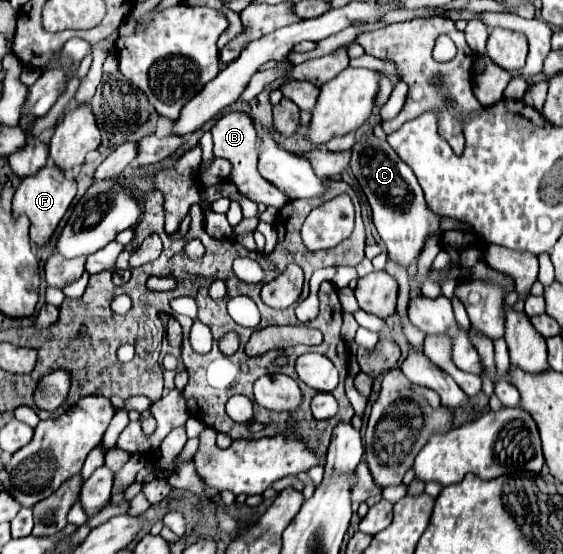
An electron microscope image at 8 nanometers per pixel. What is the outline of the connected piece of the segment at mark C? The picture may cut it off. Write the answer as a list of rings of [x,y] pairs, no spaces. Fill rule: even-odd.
[[[363,134],[351,150],[351,172],[363,188],[371,210],[373,224],[387,246],[387,254],[391,260],[403,264],[405,268],[417,260],[423,250],[427,236],[431,234],[429,226],[429,208],[423,198],[423,190],[417,182],[413,170],[393,152],[387,140],[379,140],[375,134]]]

